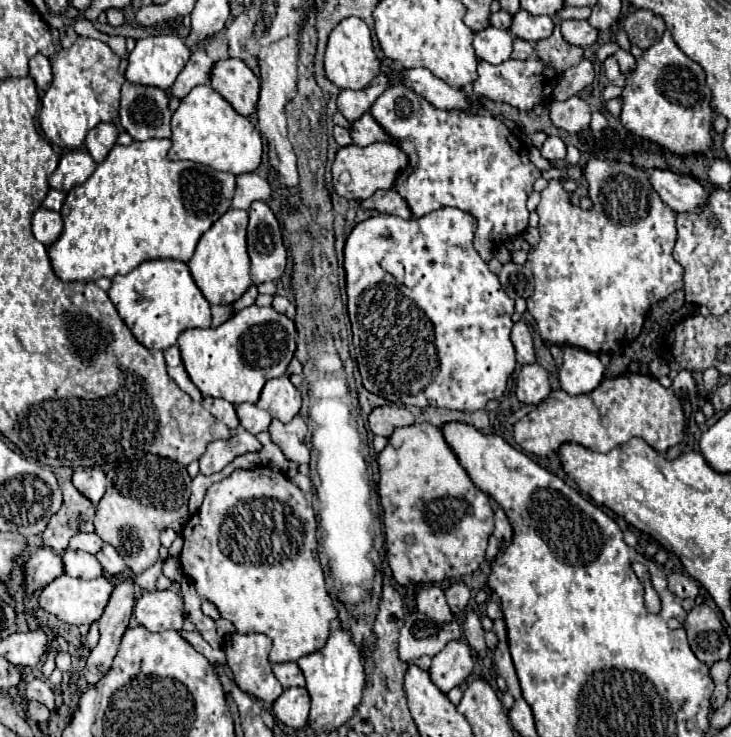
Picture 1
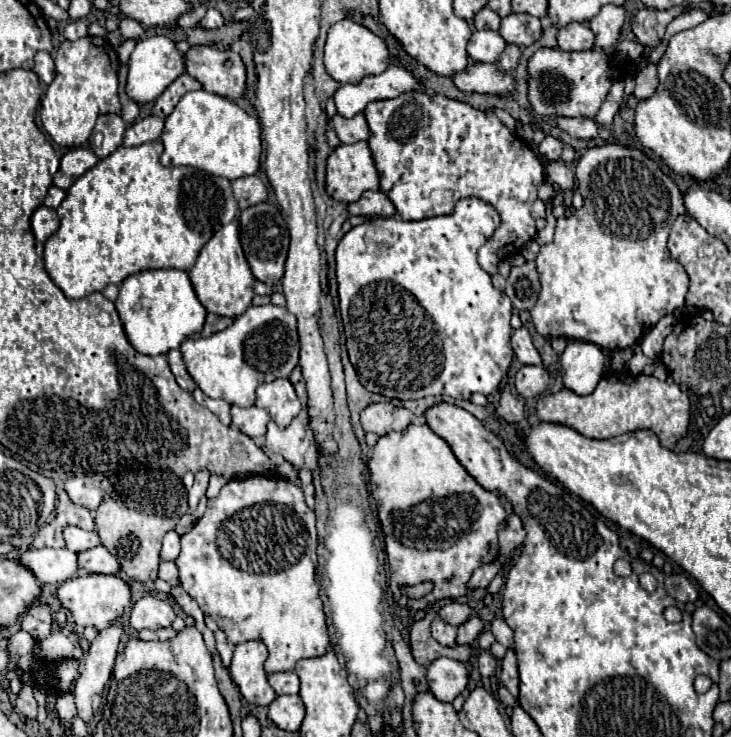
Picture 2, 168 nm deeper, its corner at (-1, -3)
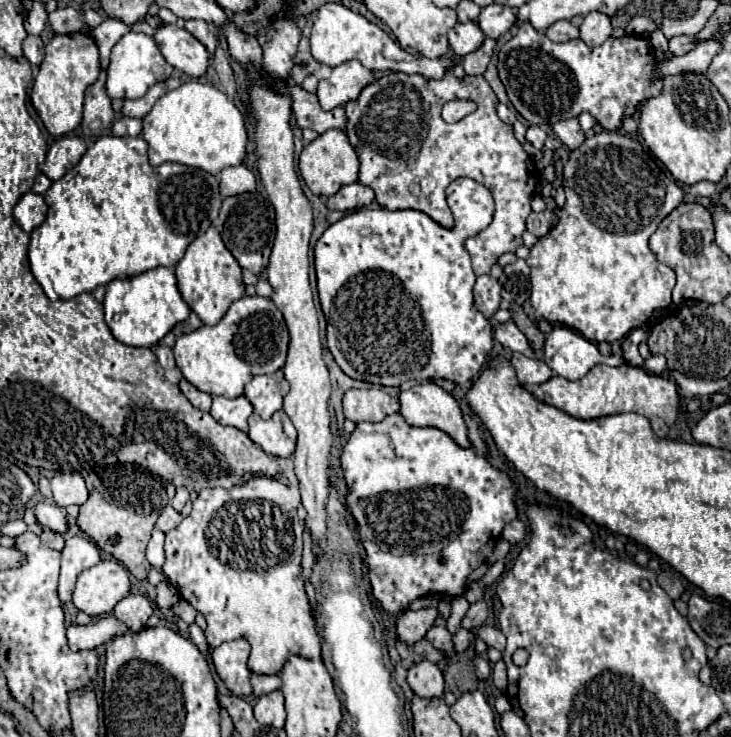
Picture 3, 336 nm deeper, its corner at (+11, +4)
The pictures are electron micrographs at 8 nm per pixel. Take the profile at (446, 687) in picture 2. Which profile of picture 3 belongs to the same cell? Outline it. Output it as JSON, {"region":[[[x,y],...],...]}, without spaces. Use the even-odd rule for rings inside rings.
{"region":[[[422,659],[408,669],[408,685],[418,697],[442,697],[444,693],[444,675],[436,663]]]}

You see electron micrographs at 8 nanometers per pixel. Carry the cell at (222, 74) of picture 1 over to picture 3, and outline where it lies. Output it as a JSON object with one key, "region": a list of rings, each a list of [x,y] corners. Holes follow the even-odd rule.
{"region":[[[164,25],[154,35],[164,59],[178,71],[190,77],[206,77],[212,65],[212,55],[208,49],[192,37],[188,31],[176,25]]]}

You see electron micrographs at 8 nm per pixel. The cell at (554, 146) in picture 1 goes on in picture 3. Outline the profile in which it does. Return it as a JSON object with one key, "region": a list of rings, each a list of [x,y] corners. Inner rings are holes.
{"region":[[[530,125],[528,133],[526,133],[526,141],[530,141],[536,149],[544,149],[544,141],[546,141],[546,133],[538,127],[538,125]]]}

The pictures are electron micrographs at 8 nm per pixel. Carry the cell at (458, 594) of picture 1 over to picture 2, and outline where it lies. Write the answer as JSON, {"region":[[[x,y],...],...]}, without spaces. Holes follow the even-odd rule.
{"region":[[[454,600],[452,604],[444,606],[438,616],[446,622],[446,624],[452,624],[452,626],[460,626],[462,622],[468,620],[470,616],[470,606],[466,602],[460,602],[460,600]]]}

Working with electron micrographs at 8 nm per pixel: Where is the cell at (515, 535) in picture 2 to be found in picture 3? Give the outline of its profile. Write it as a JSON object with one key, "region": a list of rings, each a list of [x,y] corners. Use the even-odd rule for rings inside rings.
{"region":[[[514,519],[510,523],[504,525],[504,531],[502,531],[502,539],[508,541],[510,545],[514,543],[522,543],[526,539],[526,525],[522,519]]]}

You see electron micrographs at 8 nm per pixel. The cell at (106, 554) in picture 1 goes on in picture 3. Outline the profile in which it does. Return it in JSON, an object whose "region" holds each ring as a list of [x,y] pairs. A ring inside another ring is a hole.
{"region":[[[74,535],[66,539],[66,545],[62,549],[62,571],[60,571],[60,585],[58,585],[58,597],[62,603],[70,601],[72,587],[76,577],[94,565],[100,563],[100,549],[94,541],[82,535]]]}

